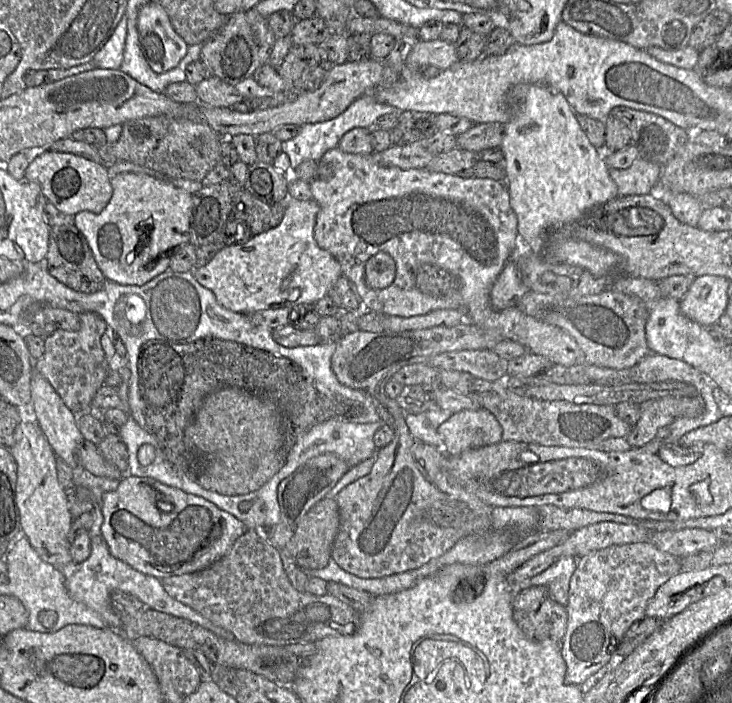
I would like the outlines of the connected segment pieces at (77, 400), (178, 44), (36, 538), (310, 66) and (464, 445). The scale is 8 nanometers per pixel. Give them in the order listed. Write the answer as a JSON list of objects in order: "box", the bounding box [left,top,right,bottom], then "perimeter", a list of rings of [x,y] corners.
[{"box":[34,312,108,417],"perimeter":[[[82,312],[78,317],[79,330],[56,329],[45,338],[44,353],[34,362],[34,370],[48,380],[76,417],[91,412],[92,400],[104,385],[108,373],[108,362],[101,346],[101,337],[108,329],[107,323],[94,312]]]},{"box":[137,2,189,73],"perimeter":[[[147,2],[141,7],[137,29],[144,59],[155,73],[173,69],[186,55],[189,45],[174,30],[159,4]]]},{"box":[10,421,74,576],"perimeter":[[[21,421],[14,433],[10,449],[17,464],[16,503],[21,535],[28,538],[37,554],[62,571],[64,576],[74,570],[68,535],[74,518],[69,510],[68,493],[57,478],[56,455],[37,421]]]},{"box":[277,45,334,96],"perimeter":[[[292,45],[277,68],[288,95],[298,96],[318,89],[334,64],[318,45]]]},{"box":[438,409,502,455],"perimeter":[[[465,409],[453,413],[438,427],[443,437],[443,450],[447,455],[496,444],[502,440],[502,427],[488,410]]]}]

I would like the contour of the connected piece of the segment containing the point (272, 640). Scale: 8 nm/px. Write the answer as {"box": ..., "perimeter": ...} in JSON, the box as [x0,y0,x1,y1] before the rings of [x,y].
{"box":[161,529,360,647],"perimeter":[[[247,529],[228,553],[211,566],[193,573],[161,580],[165,591],[175,600],[191,607],[214,625],[231,632],[235,640],[250,645],[283,647],[316,642],[328,636],[352,635],[359,626],[360,612],[335,596],[316,596],[297,591],[289,581],[283,565],[283,551],[274,547],[261,529]]]}

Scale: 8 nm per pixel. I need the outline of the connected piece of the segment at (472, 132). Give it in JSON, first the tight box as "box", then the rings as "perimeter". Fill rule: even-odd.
{"box":[457,123,504,152],"perimeter":[[[475,123],[466,132],[457,135],[457,147],[471,152],[500,148],[504,125],[500,123]]]}

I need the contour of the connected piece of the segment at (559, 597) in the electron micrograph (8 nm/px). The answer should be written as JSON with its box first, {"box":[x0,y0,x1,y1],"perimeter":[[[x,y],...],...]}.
{"box":[520,556,577,606],"perimeter":[[[564,556],[546,570],[520,584],[520,589],[529,586],[543,586],[551,599],[565,606],[568,603],[570,579],[576,569],[577,558]]]}

